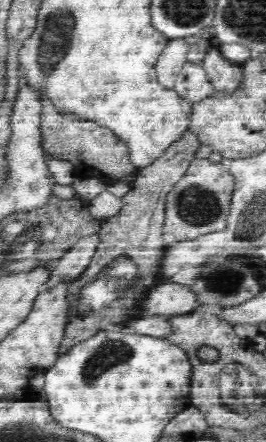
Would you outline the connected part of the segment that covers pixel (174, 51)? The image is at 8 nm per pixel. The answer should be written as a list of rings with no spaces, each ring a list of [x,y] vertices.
[[[170,38],[161,52],[159,61],[156,61],[157,79],[162,87],[174,88],[175,81],[179,77],[179,71],[188,62],[187,55],[191,51],[191,45],[187,45],[183,38]]]

